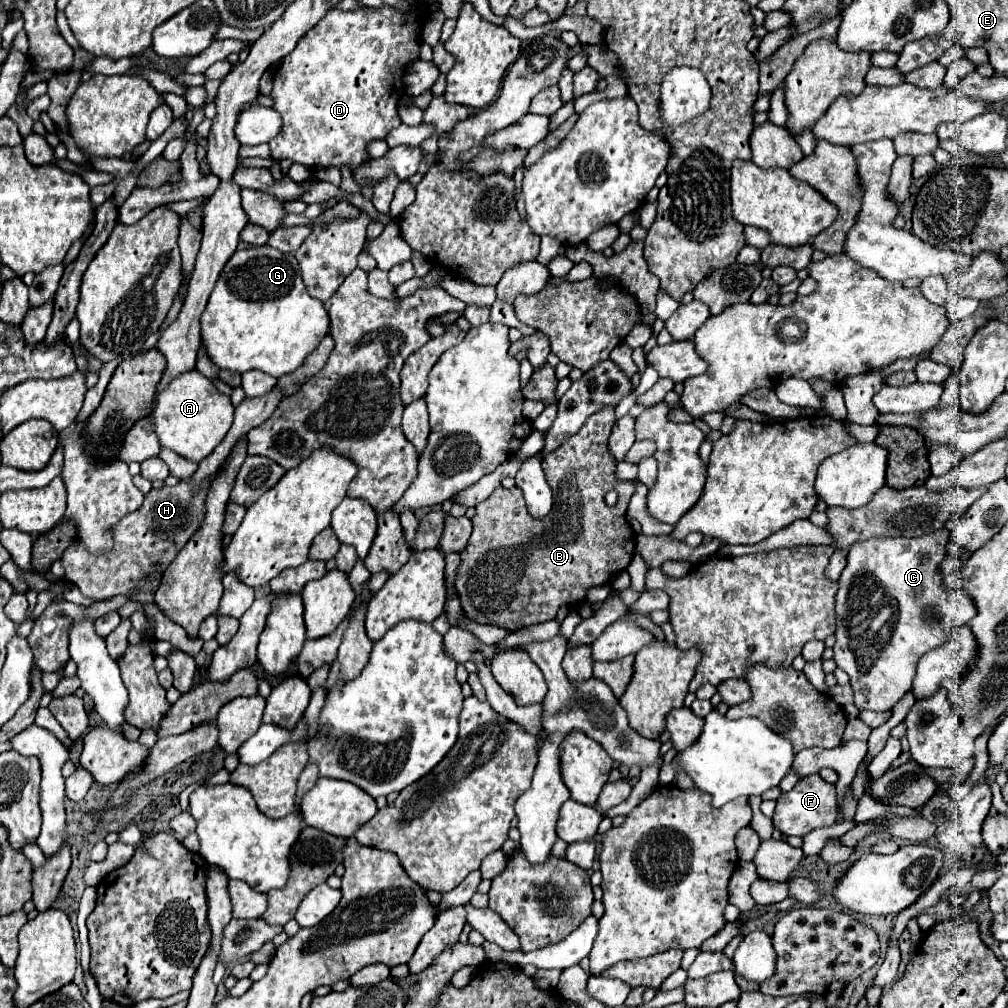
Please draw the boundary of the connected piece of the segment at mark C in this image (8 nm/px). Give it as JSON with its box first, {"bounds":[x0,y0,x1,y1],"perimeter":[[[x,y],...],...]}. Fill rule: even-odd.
{"bounds":[834,528,976,712],"perimeter":[[[942,528],[942,530],[934,530],[934,532],[930,532],[926,536],[918,536],[918,538],[890,538],[888,536],[888,538],[870,538],[870,540],[852,544],[852,548],[848,552],[848,566],[840,574],[840,588],[838,588],[838,594],[836,594],[838,630],[836,630],[836,644],[834,644],[834,662],[838,664],[838,668],[842,668],[850,676],[850,686],[854,690],[854,704],[856,704],[858,710],[876,710],[876,712],[890,710],[910,690],[914,674],[916,674],[916,662],[926,652],[942,646],[948,640],[948,636],[952,634],[954,628],[962,626],[962,624],[968,624],[968,620],[976,616],[976,606],[974,606],[972,598],[968,598],[962,590],[944,590],[942,588],[942,578],[944,576],[938,574],[938,566],[940,566],[944,554],[948,552],[946,550],[948,540],[950,540],[950,534],[948,534],[946,528]]]}

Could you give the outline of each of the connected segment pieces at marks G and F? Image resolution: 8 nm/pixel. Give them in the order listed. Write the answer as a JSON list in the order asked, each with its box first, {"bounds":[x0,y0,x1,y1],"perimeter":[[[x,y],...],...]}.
[{"bounds":[200,244,328,378],"perimeter":[[[266,244],[262,248],[236,250],[230,256],[210,294],[206,310],[200,318],[200,326],[204,350],[218,368],[238,374],[248,370],[262,370],[274,378],[280,378],[302,366],[308,352],[316,348],[316,342],[328,334],[328,312],[320,300],[310,298],[306,292],[294,254],[284,254]]]},{"bounds":[772,774,836,836],"perimeter":[[[818,774],[800,778],[798,784],[790,792],[782,794],[776,800],[776,810],[774,810],[772,822],[774,822],[774,828],[778,828],[786,836],[806,836],[814,828],[836,824],[836,790],[834,790],[834,784],[824,782]]]}]

